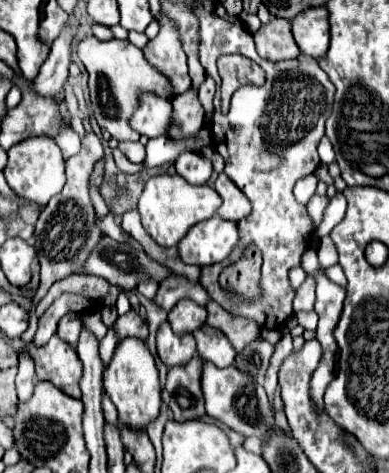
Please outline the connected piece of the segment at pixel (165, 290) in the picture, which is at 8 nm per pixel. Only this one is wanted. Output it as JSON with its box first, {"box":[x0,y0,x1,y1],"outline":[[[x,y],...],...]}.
{"box":[155,277,211,311],"outline":[[[169,277],[165,279],[161,285],[159,285],[159,291],[157,291],[157,297],[155,297],[155,303],[159,307],[163,307],[165,311],[169,311],[177,301],[181,299],[191,299],[195,301],[197,305],[207,305],[207,301],[211,299],[209,293],[205,291],[203,285],[199,283],[189,283],[187,279],[183,277]]]}

